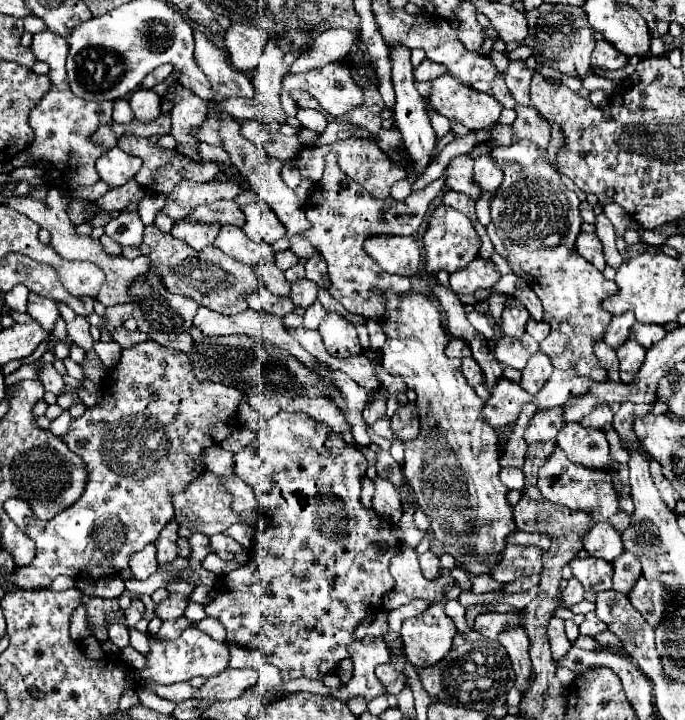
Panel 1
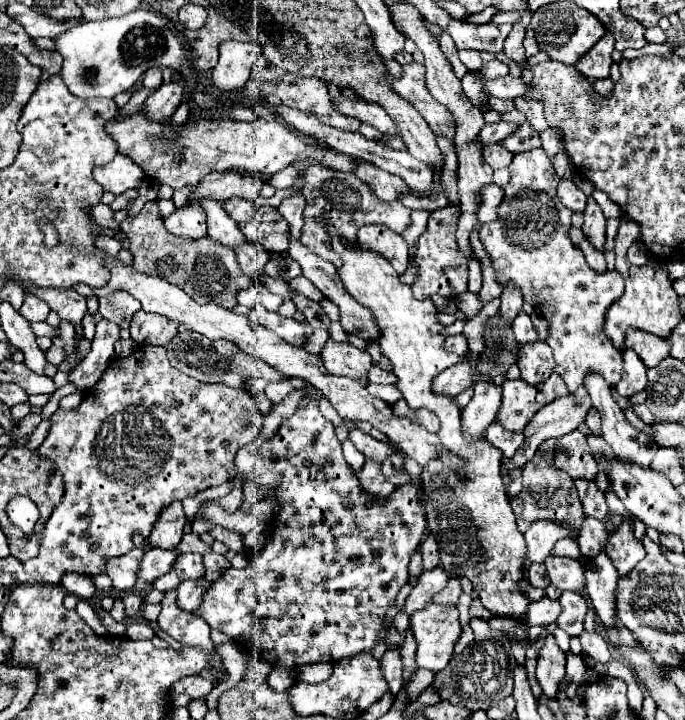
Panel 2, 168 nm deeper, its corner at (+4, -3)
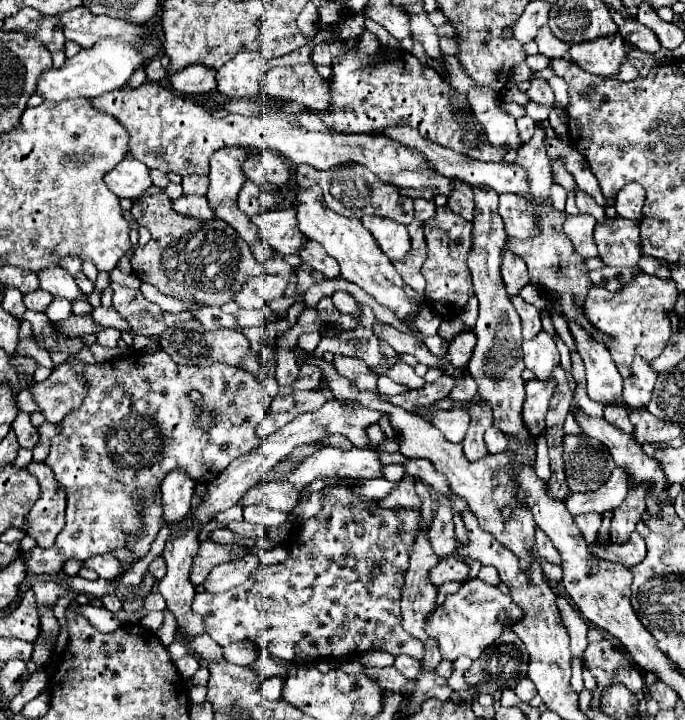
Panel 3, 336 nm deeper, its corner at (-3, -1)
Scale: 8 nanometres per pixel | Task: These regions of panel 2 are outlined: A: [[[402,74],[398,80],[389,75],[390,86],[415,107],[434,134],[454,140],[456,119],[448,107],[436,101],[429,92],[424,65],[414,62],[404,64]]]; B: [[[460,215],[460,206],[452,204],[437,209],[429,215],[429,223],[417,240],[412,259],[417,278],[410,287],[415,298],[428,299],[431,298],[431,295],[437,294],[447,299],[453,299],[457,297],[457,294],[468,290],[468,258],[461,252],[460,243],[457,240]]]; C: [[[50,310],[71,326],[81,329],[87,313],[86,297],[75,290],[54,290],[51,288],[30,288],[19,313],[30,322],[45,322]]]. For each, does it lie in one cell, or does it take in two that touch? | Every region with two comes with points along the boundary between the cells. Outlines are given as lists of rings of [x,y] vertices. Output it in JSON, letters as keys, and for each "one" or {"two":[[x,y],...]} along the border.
{"A":"one","B":"one","C":{"two":[[27,293],[31,292],[38,296],[50,309]]}}

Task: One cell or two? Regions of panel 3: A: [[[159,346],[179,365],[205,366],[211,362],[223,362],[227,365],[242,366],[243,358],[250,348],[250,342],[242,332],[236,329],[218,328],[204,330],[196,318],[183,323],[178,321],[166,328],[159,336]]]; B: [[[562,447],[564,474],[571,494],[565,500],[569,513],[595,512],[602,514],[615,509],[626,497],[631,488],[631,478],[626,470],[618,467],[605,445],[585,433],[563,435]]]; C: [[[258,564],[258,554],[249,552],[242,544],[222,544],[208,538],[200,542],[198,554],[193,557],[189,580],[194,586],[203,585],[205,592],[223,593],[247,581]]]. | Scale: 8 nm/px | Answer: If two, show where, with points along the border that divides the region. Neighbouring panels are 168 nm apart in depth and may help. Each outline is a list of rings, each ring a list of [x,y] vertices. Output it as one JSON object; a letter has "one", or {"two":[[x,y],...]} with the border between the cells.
{"A":"one","B":{"two":[[616,465],[608,480],[595,490],[571,493]]},"C":{"two":[[248,550],[243,557],[217,565],[208,574],[203,584]]}}

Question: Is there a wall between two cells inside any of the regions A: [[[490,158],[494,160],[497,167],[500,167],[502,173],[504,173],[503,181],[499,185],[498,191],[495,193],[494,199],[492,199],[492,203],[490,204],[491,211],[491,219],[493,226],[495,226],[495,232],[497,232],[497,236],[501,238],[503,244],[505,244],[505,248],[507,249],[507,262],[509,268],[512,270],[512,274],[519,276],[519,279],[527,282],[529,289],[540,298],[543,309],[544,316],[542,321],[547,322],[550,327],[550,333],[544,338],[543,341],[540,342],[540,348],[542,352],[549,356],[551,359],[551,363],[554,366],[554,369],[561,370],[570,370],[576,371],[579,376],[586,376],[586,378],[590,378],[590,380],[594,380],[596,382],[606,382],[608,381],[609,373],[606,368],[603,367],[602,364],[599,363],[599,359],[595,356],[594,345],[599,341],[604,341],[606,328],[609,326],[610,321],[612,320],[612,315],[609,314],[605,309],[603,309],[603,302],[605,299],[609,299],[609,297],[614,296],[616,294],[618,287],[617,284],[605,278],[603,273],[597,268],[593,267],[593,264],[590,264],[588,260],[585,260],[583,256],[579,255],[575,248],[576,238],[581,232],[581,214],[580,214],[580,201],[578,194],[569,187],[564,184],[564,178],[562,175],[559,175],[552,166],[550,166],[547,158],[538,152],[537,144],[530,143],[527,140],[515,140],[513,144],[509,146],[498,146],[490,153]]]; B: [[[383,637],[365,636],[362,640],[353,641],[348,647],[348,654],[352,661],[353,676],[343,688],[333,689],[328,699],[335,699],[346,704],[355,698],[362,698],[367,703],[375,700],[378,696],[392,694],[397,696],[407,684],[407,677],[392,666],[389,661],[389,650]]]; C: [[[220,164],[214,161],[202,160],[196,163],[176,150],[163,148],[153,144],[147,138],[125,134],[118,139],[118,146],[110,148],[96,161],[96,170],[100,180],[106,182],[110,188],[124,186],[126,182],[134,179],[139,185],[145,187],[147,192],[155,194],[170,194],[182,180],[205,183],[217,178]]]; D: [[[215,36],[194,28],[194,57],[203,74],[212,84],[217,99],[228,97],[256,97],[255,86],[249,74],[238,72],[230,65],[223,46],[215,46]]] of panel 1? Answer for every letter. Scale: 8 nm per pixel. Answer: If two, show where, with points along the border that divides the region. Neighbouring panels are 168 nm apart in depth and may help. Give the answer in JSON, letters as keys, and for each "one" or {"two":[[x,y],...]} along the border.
{"A":"one","B":{"two":[[388,661],[381,663],[374,670],[376,677],[384,685],[388,693]]},"C":{"two":[[117,146],[125,152],[135,155],[141,161],[134,179]]},"D":"one"}

